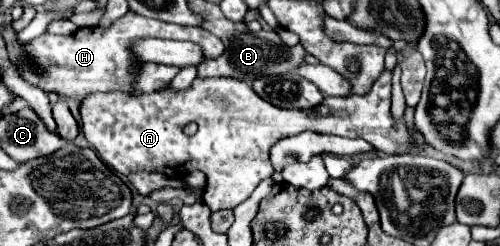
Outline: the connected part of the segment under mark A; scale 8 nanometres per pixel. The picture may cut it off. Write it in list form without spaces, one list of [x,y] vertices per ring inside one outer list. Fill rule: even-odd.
[[[388,70],[382,72],[382,76],[374,82],[372,90],[358,98],[356,94],[336,98],[326,96],[324,102],[312,110],[284,110],[276,108],[270,102],[262,100],[252,86],[246,82],[234,80],[234,78],[196,78],[194,84],[186,92],[174,92],[170,88],[158,90],[154,94],[122,94],[122,92],[108,92],[108,94],[90,94],[82,104],[82,132],[86,140],[96,150],[98,158],[114,168],[118,174],[132,174],[132,172],[162,172],[166,176],[178,178],[192,170],[202,170],[208,178],[206,190],[204,190],[204,202],[212,206],[212,210],[222,208],[236,208],[240,202],[244,202],[254,188],[264,180],[270,178],[274,168],[268,158],[268,150],[286,136],[300,134],[304,130],[318,132],[318,134],[336,134],[346,138],[364,138],[370,142],[378,152],[384,154],[406,154],[412,150],[412,146],[420,144],[420,130],[408,128],[404,118],[394,120],[390,112],[390,80],[392,74]],[[188,122],[198,124],[198,132],[194,136],[182,134],[182,128]]]

